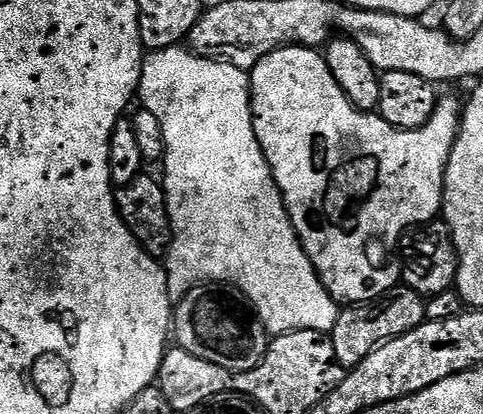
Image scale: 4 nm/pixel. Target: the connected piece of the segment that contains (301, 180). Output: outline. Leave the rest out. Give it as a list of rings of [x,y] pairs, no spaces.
[[[279,47],[267,53],[254,65],[249,75],[249,94],[253,97],[253,124],[255,137],[259,137],[259,145],[263,149],[263,157],[267,157],[267,165],[271,165],[275,181],[281,190],[287,213],[293,222],[295,233],[321,278],[321,284],[328,289],[330,295],[341,305],[356,305],[358,303],[371,303],[380,299],[386,291],[398,286],[399,267],[395,262],[395,252],[401,242],[401,236],[418,225],[434,222],[443,207],[445,197],[445,166],[449,164],[451,149],[457,140],[457,132],[461,129],[461,116],[463,114],[462,100],[438,98],[435,113],[431,113],[431,121],[425,127],[414,131],[401,131],[383,121],[376,114],[360,111],[347,101],[343,89],[339,89],[335,77],[331,77],[331,69],[327,69],[327,61],[320,50],[311,47]]]

